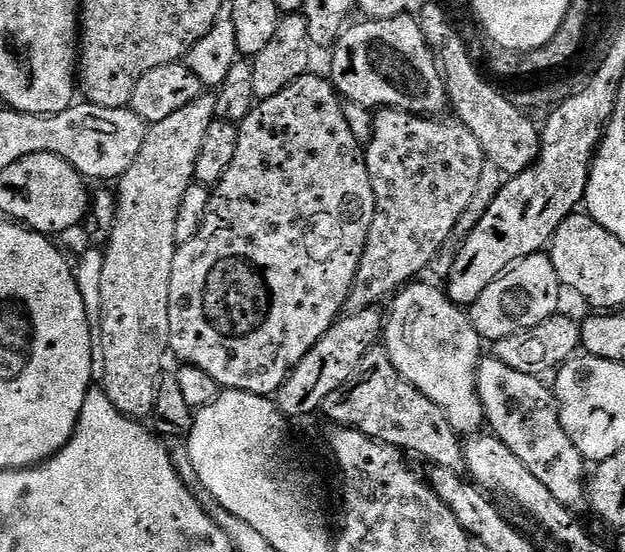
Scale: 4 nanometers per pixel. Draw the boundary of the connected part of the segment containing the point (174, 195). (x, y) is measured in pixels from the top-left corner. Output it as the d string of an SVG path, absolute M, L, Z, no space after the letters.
M203 92L196 100L192 100L192 104L187 104L185 108L180 108L180 112L172 112L172 116L167 116L164 120L153 123L144 136L144 144L140 148L140 156L136 156L136 160L132 160L132 168L128 168L128 172L124 172L124 176L117 179L116 182L118 194L116 193L116 205L112 211L112 225L109 227L109 229L111 228L110 243L104 246L104 272L101 277L100 287L102 305L102 322L98 334L100 374L104 376L102 389L108 398L112 400L113 406L120 413L128 415L135 420L144 420L147 415L150 416L154 411L158 383L161 381L163 373L163 371L161 372L162 362L164 356L167 357L170 344L170 333L168 332L168 288L172 288L172 260L176 256L180 245L176 240L176 216L180 212L180 199L184 197L184 192L188 192L188 188L195 185L196 160L200 156L200 148L204 146L204 135L208 132L210 125L216 120L214 117L215 112L216 100L214 99L214 94Z

